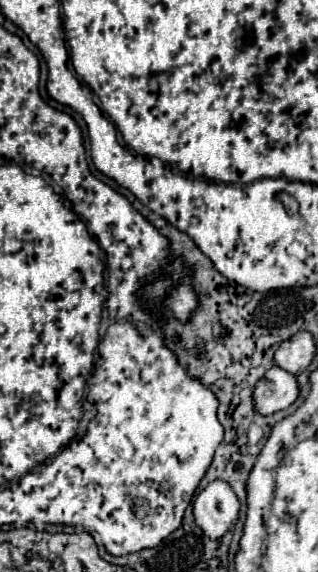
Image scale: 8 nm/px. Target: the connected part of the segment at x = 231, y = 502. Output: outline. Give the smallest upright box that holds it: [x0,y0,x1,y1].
[194,481,238,539]

